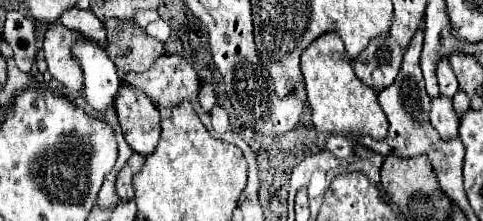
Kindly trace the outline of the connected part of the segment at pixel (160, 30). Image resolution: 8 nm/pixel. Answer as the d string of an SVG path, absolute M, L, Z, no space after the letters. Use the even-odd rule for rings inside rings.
M159 19L159 21L149 23L149 25L145 27L145 33L147 33L149 37L155 37L157 41L165 43L165 41L167 41L167 37L171 35L171 29L169 29L169 23L165 23L163 19Z

